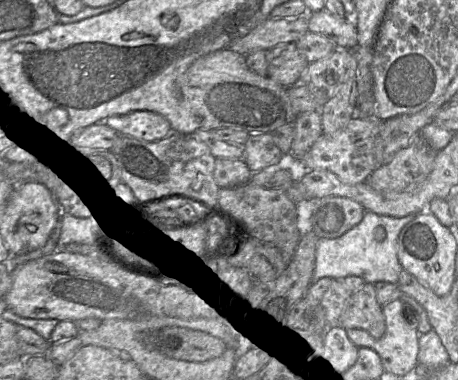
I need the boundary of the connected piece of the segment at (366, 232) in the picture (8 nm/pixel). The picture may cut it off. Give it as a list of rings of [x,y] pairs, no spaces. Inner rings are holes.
[[[366,211],[362,221],[338,238],[319,238],[316,245],[315,268],[312,282],[321,278],[329,277],[331,279],[344,279],[347,276],[358,276],[363,278],[366,283],[375,284],[377,282],[388,282],[398,284],[400,272],[403,270],[397,256],[398,237],[403,227],[411,222],[417,214],[410,214],[405,217],[390,217],[379,215],[371,211]],[[384,228],[386,238],[383,241],[375,239],[375,230]]]

